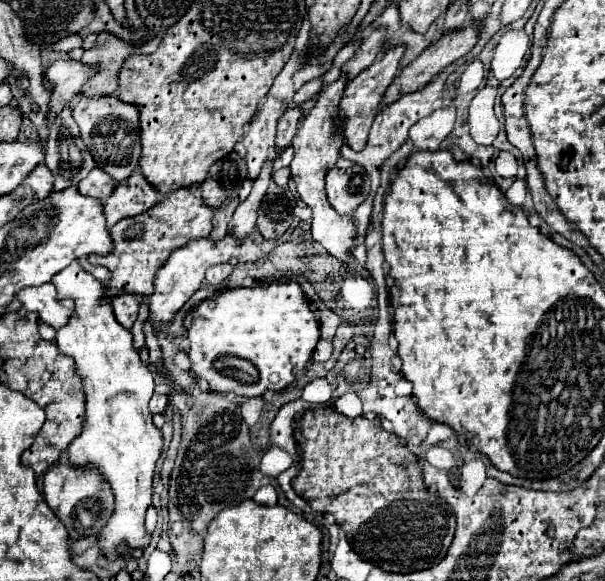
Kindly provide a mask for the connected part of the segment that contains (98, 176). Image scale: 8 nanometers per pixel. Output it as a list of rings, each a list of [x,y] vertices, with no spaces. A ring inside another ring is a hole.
[[[94,168],[80,184],[78,184],[78,192],[96,200],[106,200],[106,196],[110,196],[110,192],[114,190],[114,180],[110,180],[110,176],[106,176],[106,172],[102,172],[102,168]]]

